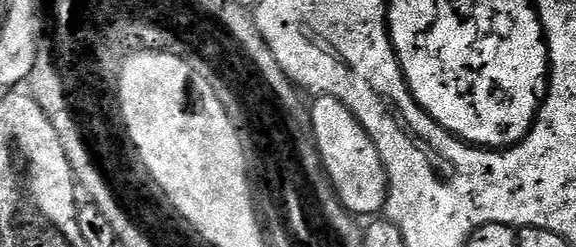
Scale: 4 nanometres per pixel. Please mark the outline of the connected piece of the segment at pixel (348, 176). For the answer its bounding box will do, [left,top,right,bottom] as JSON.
[308,96,386,216]

